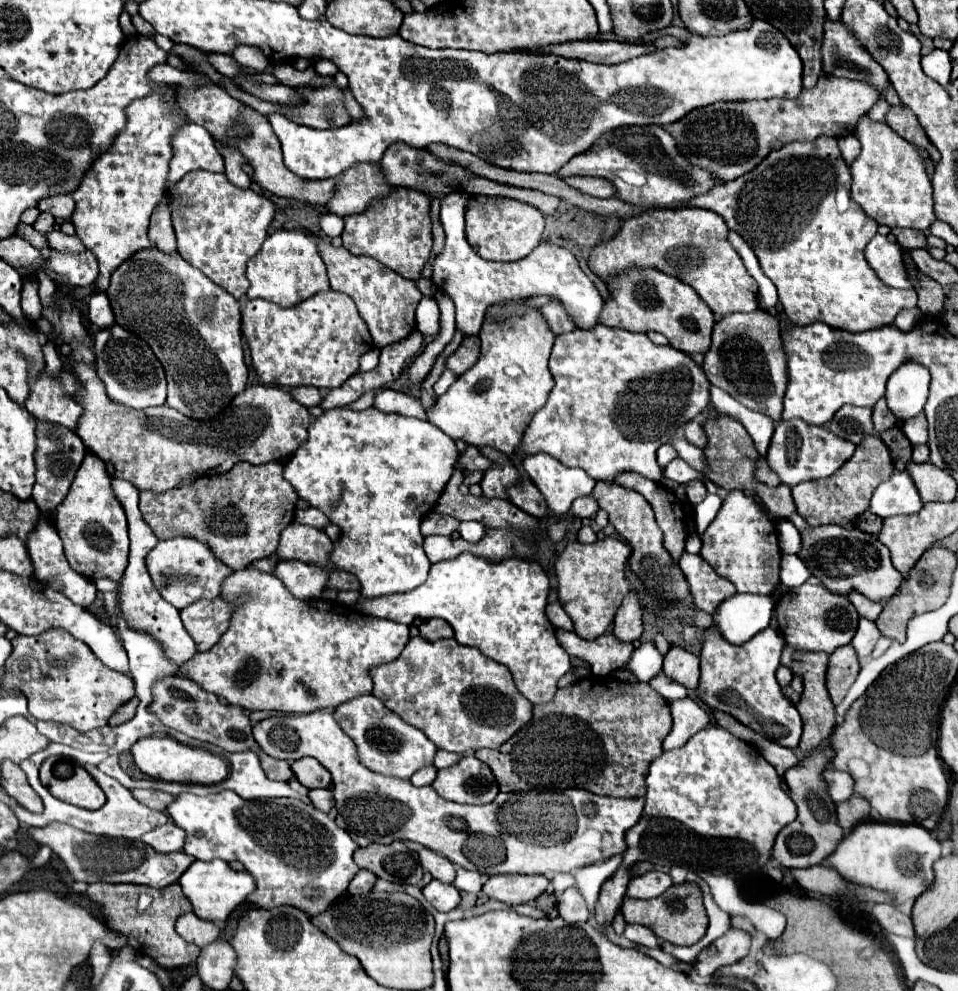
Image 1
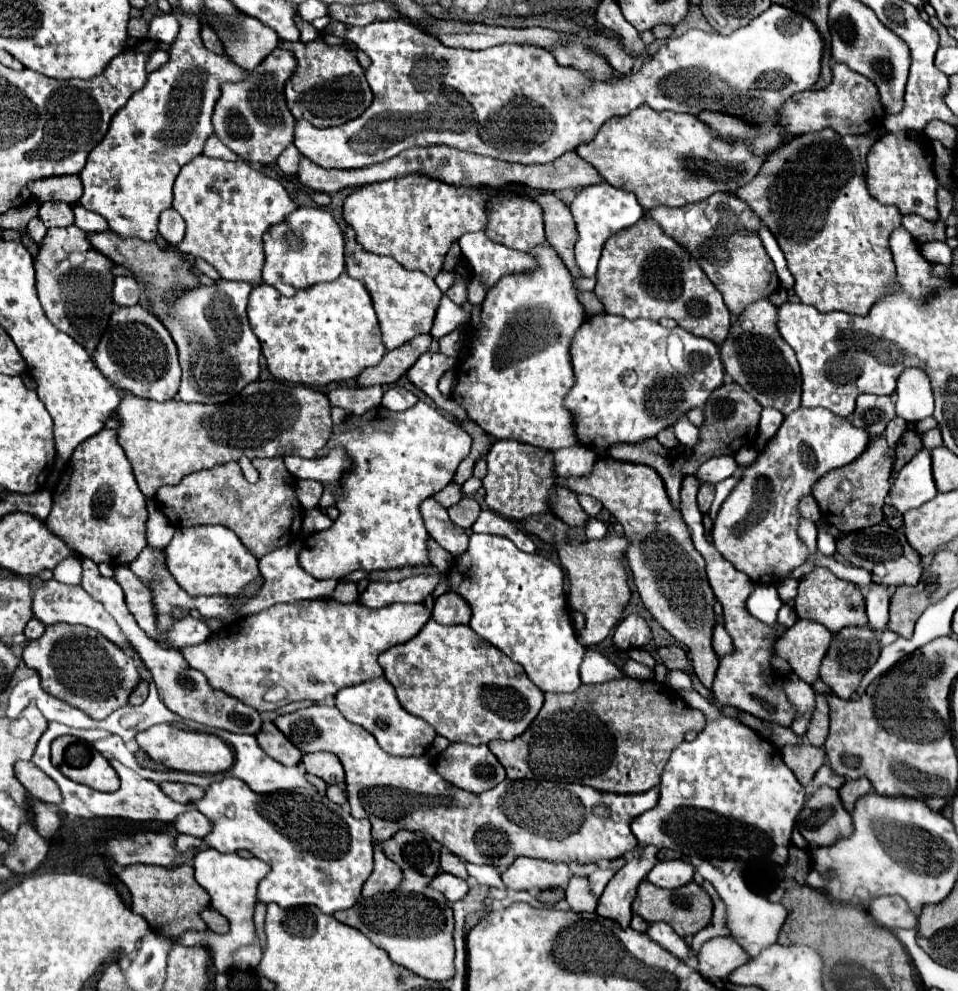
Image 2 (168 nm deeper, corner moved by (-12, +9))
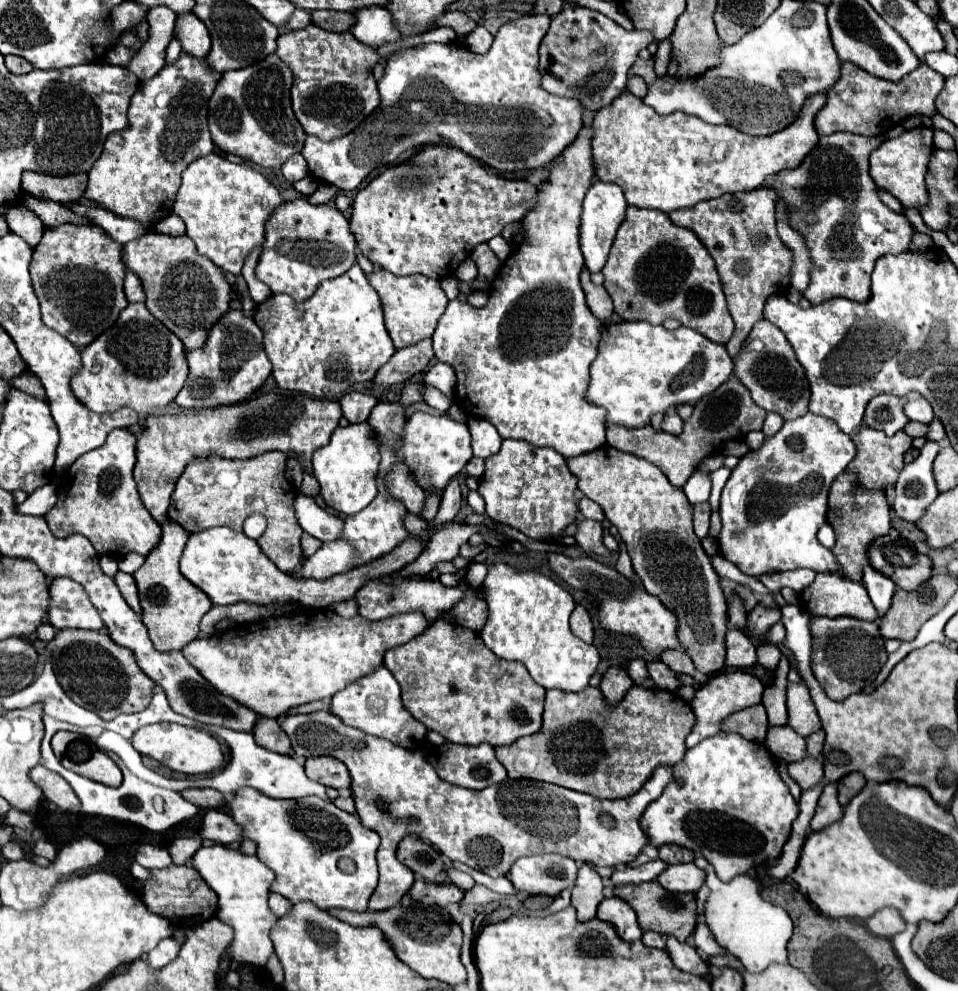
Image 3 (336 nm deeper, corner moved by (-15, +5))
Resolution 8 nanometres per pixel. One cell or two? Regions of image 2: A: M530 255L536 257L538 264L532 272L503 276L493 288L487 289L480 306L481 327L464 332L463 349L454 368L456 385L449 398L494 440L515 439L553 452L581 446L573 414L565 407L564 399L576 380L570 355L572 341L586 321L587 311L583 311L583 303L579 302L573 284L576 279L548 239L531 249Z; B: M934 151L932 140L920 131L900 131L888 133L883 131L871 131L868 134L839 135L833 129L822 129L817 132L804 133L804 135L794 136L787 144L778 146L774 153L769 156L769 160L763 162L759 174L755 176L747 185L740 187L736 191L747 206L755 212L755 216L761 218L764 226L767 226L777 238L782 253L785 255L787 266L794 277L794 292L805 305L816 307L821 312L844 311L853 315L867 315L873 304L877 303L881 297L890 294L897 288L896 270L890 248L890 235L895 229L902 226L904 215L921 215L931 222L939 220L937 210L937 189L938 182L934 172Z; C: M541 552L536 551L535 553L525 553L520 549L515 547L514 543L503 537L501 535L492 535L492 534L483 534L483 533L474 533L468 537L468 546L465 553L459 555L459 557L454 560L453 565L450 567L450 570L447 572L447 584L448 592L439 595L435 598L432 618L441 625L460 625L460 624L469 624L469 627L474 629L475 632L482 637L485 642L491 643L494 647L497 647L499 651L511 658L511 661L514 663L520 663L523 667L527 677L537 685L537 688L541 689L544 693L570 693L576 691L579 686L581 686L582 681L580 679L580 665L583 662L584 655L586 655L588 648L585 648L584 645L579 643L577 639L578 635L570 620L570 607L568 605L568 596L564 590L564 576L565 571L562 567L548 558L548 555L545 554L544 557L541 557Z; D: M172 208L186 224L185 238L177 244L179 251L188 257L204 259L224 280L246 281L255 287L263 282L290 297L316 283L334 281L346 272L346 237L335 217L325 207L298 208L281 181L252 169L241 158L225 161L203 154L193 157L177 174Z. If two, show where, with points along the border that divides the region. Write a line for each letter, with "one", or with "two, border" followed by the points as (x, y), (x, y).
A: one
B: two, border (881, 133), (870, 147), (865, 158), (866, 188), (882, 203), (893, 205), (903, 216)
C: two, border (448, 592), (456, 592), (469, 605), (471, 612), (469, 623)
D: two, border (297, 208), (283, 220), (274, 224), (263, 235), (263, 263), (260, 271), (262, 281)

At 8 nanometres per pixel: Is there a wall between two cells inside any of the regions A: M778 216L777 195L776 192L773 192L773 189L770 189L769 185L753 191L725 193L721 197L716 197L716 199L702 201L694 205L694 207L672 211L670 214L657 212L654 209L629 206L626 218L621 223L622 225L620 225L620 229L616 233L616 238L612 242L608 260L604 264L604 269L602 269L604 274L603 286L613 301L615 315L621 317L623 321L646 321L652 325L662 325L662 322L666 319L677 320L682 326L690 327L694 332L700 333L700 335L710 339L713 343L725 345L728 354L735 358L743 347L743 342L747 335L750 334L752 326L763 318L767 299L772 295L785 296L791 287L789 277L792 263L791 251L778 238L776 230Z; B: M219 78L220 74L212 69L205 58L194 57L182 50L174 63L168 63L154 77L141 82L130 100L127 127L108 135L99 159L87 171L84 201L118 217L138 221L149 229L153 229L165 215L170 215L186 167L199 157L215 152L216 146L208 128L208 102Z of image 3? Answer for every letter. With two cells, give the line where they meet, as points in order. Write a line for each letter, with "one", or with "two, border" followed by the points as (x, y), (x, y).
A: two, border (668, 214), (675, 224), (695, 234), (713, 261), (734, 326), (725, 344)
B: one

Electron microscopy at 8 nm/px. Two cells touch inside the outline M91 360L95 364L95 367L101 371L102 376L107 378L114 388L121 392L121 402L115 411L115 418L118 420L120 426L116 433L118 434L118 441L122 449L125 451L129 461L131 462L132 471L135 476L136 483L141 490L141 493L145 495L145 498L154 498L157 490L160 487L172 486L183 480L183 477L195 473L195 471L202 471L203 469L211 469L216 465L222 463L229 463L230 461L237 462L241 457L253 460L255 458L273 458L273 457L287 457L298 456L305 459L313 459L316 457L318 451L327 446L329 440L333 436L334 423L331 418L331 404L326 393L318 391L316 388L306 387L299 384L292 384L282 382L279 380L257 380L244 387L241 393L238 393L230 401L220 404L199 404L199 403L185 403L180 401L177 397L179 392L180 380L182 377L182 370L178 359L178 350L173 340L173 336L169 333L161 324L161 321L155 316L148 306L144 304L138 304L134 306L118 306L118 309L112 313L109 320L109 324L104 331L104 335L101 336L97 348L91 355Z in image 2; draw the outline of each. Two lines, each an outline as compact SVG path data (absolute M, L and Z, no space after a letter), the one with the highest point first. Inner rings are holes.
M118 306L91 355L95 367L114 388L143 399L165 402L176 398L182 370L173 336L148 306Z
M279 380L253 381L230 401L220 404L185 403L178 397L159 402L129 392L122 392L121 396L121 402L115 411L115 418L120 424L116 433L145 498L154 498L160 487L176 485L183 477L195 471L211 469L230 461L237 462L241 457L250 460L278 456L313 459L333 436L332 406L327 394L316 388Z

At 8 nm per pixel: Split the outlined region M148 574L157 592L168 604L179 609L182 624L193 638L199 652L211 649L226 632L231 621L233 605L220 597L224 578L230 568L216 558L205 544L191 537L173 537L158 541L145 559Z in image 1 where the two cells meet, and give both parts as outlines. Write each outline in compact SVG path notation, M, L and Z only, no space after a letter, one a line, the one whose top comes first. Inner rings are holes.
M173 537L158 541L145 559L148 574L157 592L168 604L180 612L196 600L220 597L224 578L231 574L230 568L216 558L205 544L191 537Z
M221 597L196 600L181 611L182 624L199 652L211 649L226 632L233 605Z

